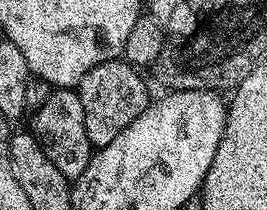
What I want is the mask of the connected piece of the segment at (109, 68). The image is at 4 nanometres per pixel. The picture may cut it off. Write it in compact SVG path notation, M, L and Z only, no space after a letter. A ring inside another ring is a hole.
M119 59L92 67L92 71L88 71L88 75L78 81L76 92L84 106L84 131L88 131L91 146L101 147L112 143L112 139L116 139L116 135L120 135L120 131L124 131L124 127L136 119L136 115L149 107L152 94L145 79L138 73L141 72L129 61Z

